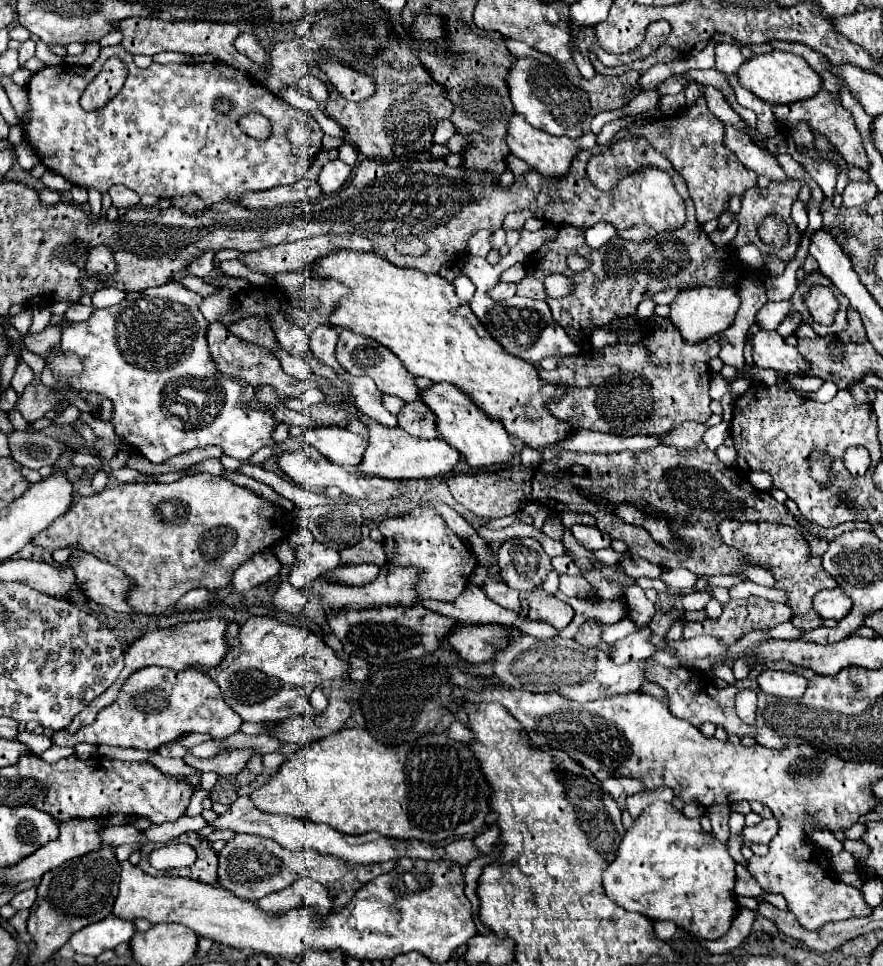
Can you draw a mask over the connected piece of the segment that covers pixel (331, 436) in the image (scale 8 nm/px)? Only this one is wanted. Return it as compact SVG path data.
M341 426L307 428L303 440L317 448L329 462L339 466L355 466L361 462L365 448L369 446L367 436L353 434Z

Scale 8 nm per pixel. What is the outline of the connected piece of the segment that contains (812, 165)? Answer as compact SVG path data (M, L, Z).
M809 160L807 162L807 172L811 174L811 178L817 182L817 186L823 190L823 194L827 198L833 198L835 192L835 180L839 174L837 164L827 162L827 160Z

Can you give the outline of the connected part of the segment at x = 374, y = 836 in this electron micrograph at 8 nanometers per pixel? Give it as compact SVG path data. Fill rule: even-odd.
M239 796L229 806L229 810L225 814L217 816L217 820L211 822L209 826L213 826L215 830L259 834L259 836L265 836L265 838L279 842L283 848L289 848L289 850L311 848L311 850L317 850L319 854L329 854L329 856L347 860L349 864L387 862L387 860L397 860L401 856L419 858L419 860L441 860L443 858L443 848L435 848L435 846L429 846L429 844L419 842L419 840L393 840L393 838L379 836L377 832L369 832L369 834L361 834L361 836L349 836L349 834L341 834L341 832L333 830L329 824L315 824L315 822L297 820L297 818L289 818L289 816L265 814L265 812L253 808L253 802L251 802L249 796Z

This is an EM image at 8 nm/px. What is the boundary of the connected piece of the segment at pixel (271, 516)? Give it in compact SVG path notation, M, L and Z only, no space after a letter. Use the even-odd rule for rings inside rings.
M201 472L171 484L131 482L123 484L123 488L105 488L101 494L77 496L63 516L33 538L33 544L49 552L73 546L73 552L83 550L103 562L115 564L137 584L129 592L129 604L133 604L139 612L151 614L165 612L193 588L205 586L211 592L225 588L231 582L233 572L245 560L271 548L271 544L279 544L293 528L293 520L289 518L287 522L287 514L281 508L263 500L255 492L233 484L231 480Z

